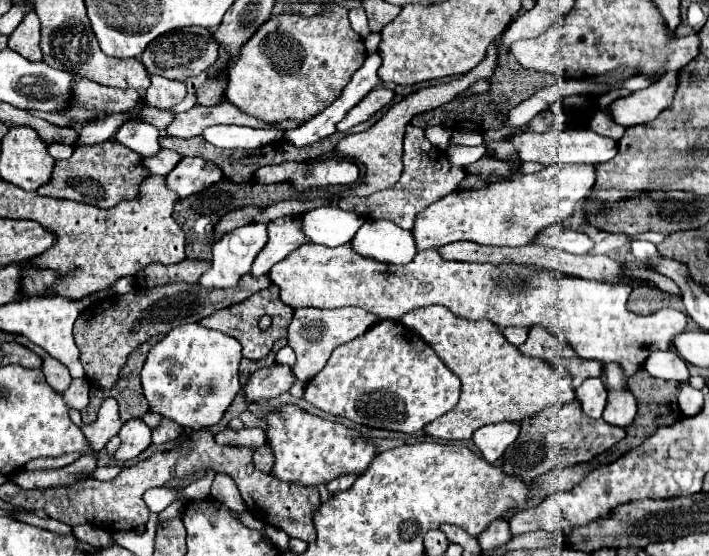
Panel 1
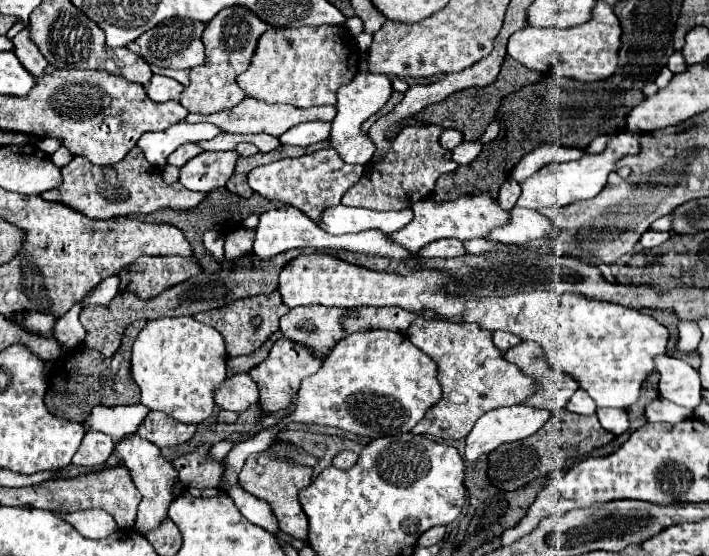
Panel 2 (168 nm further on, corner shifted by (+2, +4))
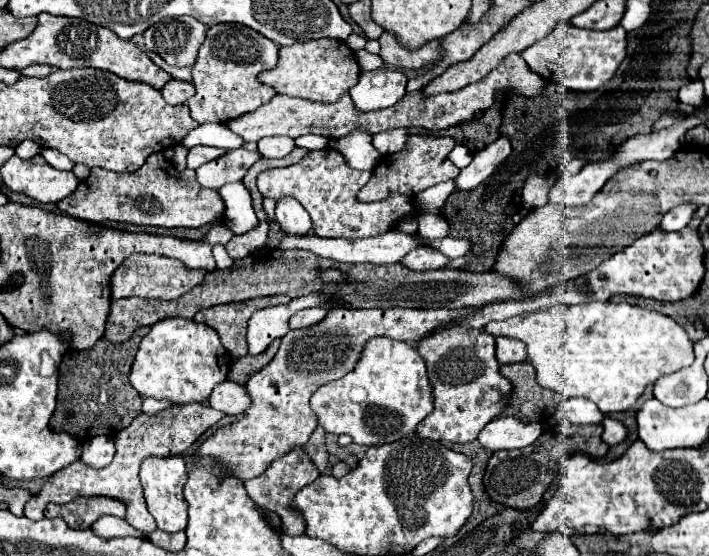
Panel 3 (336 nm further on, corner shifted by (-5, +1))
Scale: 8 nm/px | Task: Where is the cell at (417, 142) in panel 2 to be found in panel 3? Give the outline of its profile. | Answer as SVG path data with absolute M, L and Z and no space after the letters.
M410 135L406 149L400 153L392 153L392 155L384 155L380 159L380 163L376 165L376 169L372 171L370 181L358 191L358 199L362 203L372 203L372 201L384 201L388 199L392 193L400 193L406 195L410 199L414 199L420 191L454 179L460 169L448 159L448 153L454 149L456 141L452 137L436 137L436 135Z

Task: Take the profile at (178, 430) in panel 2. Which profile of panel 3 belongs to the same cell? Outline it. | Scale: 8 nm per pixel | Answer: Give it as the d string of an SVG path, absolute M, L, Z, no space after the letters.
M186 405L184 409L168 407L168 409L164 409L164 411L156 413L156 415L140 413L130 423L130 427L122 429L116 435L116 457L114 457L114 461L106 469L98 471L98 469L86 467L82 461L74 461L66 469L54 473L44 483L42 491L38 493L38 497L34 497L34 499L30 499L26 503L24 515L30 517L30 519L42 519L42 513L44 513L44 507L46 507L48 501L52 501L52 503L68 503L76 495L106 495L106 497L124 499L124 503L128 505L126 521L132 527L136 527L138 531L150 535L156 529L156 523L154 523L152 515L146 509L146 501L144 501L143 489L139 479L142 459L148 457L148 455L170 457L170 455L184 453L206 429L210 429L222 417L224 417L222 411L216 411L216 409L206 407L206 405Z

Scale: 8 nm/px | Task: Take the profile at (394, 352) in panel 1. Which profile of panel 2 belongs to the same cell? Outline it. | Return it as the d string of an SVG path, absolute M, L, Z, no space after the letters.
M367 330L343 338L325 358L325 364L301 382L295 412L289 420L323 424L353 432L357 436L381 438L397 432L411 432L411 428L425 416L425 412L441 400L441 386L437 382L435 362L409 342L407 336L389 330Z

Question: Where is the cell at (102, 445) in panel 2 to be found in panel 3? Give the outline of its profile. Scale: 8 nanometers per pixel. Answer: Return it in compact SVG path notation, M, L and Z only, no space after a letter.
M98 435L98 437L92 437L84 443L82 461L94 469L102 469L112 463L114 453L116 453L114 439L108 435Z

